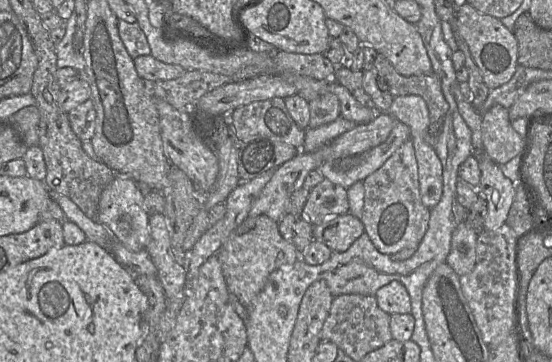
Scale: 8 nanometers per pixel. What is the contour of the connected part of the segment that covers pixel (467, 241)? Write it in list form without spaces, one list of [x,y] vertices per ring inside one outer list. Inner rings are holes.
[[[465,221],[452,234],[446,262],[459,277],[471,272],[475,266],[477,237],[478,233]]]

